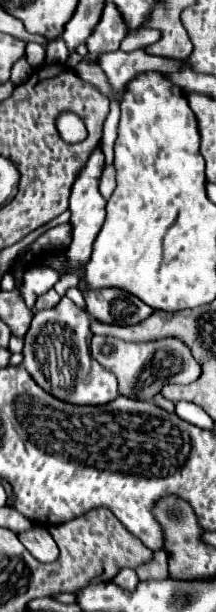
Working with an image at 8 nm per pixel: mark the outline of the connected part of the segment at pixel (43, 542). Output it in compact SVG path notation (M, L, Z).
M45 527L25 531L19 535L19 539L29 549L29 553L41 563L51 563L59 557L59 547Z

